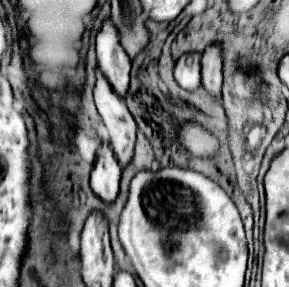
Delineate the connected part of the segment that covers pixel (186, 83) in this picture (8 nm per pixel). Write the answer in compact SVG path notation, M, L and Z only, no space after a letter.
M187 54L175 62L175 72L173 72L175 82L187 92L193 92L199 88L199 70L201 70L199 60L201 60L199 54Z

